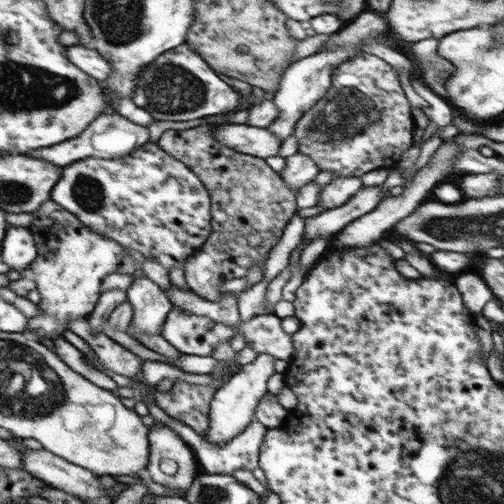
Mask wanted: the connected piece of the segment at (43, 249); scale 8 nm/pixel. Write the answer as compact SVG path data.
M52 199L42 203L41 207L37 211L29 213L29 216L31 216L31 223L26 227L30 229L30 232L33 232L34 240L37 241L38 256L28 267L34 273L36 289L41 296L37 304L41 313L28 319L24 332L36 341L40 341L41 338L53 341L57 336L61 336L63 332L68 330L71 320L76 322L76 320L89 315L94 310L102 293L102 279L112 273L131 275L140 271L140 266L120 243L94 232Z

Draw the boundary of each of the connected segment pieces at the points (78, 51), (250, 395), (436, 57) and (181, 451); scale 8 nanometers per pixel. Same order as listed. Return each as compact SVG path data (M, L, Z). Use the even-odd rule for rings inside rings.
M72 45L65 50L66 58L96 80L107 79L111 72L111 64L96 49L88 49L84 45Z
M260 354L251 364L241 367L218 392L215 392L210 402L210 432L203 436L210 444L223 446L226 441L233 440L240 435L254 420L258 402L268 393L268 380L274 375L274 360L268 354Z
M426 38L410 46L412 58L414 53L420 64L416 74L421 75L423 81L440 97L447 99L448 92L443 85L445 78L455 70L455 66L437 53L438 38Z
M156 420L154 422L148 432L149 463L145 475L171 491L187 492L198 465L195 453L174 429Z

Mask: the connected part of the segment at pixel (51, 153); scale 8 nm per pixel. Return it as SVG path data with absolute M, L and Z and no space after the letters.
M117 112L110 114L102 113L97 116L78 136L61 142L48 148L37 148L36 152L30 152L28 157L42 159L46 162L63 167L84 158L122 158L134 150L138 150L143 144L149 142L150 133L148 127L132 123L132 121L121 116Z

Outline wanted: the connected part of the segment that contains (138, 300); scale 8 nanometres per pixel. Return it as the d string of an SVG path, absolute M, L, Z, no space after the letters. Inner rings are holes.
M140 273L127 290L127 301L133 310L131 324L140 332L160 335L162 325L174 307L164 291Z

